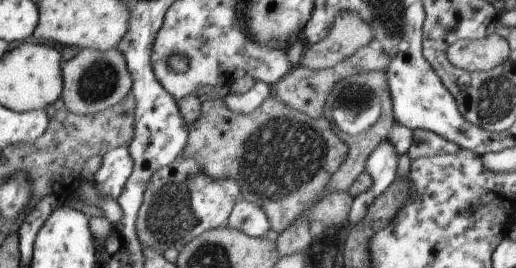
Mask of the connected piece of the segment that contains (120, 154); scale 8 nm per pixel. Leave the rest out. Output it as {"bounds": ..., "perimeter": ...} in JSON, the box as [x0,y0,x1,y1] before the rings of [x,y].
{"bounds":[93,146,133,200],"perimeter":[[[117,146],[102,155],[101,166],[93,180],[95,187],[99,189],[99,195],[117,200],[132,173],[133,165],[128,146]]]}

